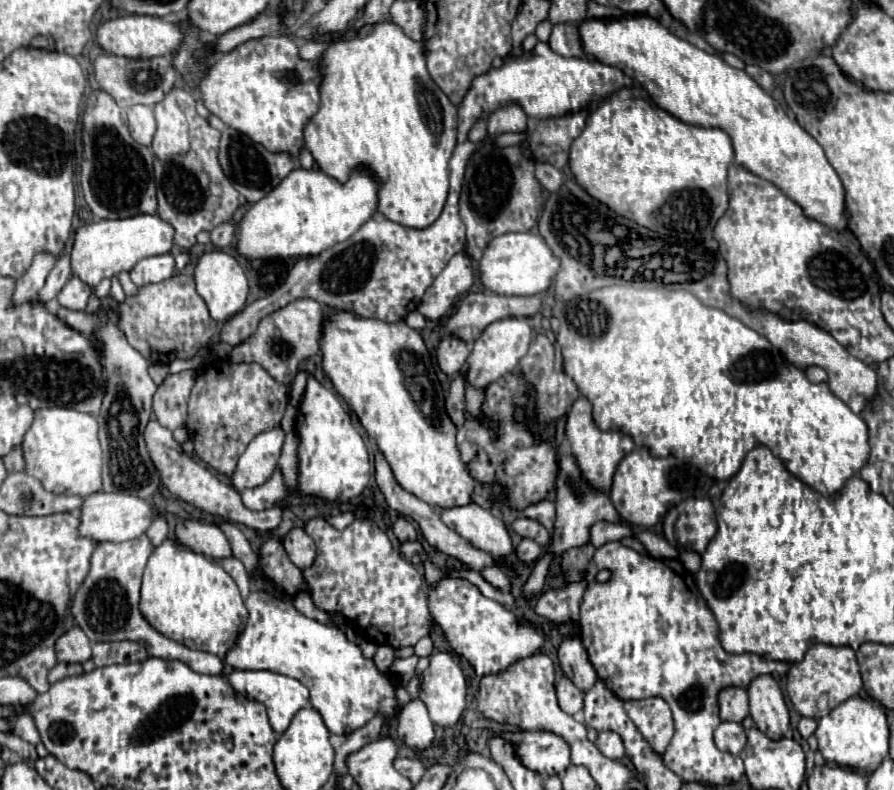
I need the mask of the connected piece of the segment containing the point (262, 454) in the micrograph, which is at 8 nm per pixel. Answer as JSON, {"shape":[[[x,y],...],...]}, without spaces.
{"shape":[[[273,428],[255,436],[249,442],[247,450],[237,462],[235,472],[231,474],[231,484],[239,492],[245,488],[257,488],[273,476],[283,446],[283,438],[285,432],[281,428]]]}

